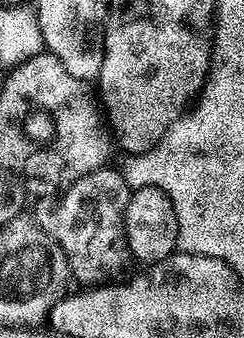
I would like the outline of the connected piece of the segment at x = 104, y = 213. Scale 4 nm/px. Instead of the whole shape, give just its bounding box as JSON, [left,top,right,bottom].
[37,166,132,288]

